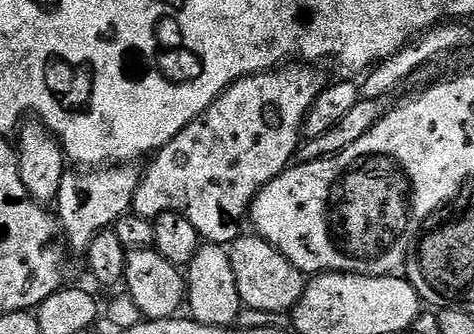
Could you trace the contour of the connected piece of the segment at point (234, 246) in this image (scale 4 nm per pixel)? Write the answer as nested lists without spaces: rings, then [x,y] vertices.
[[[240,236],[230,243],[229,253],[233,264],[233,276],[237,280],[237,292],[248,310],[287,314],[294,311],[301,300],[305,276],[277,248],[258,236]]]

